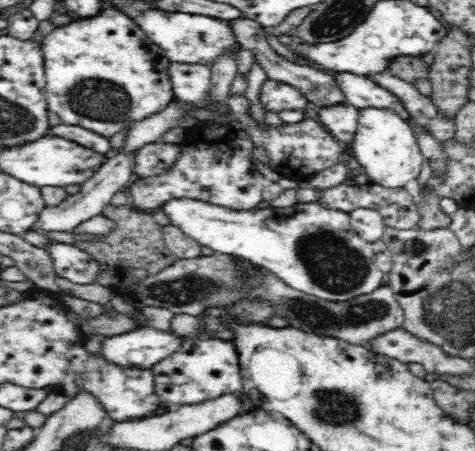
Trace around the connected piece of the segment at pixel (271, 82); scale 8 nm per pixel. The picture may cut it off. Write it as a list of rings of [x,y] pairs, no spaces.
[[[270,78],[261,86],[260,100],[264,110],[277,114],[284,110],[302,110],[304,112],[304,108],[309,103],[309,100],[297,88]]]

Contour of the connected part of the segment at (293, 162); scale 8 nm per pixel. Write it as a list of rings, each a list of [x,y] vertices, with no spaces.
[[[235,95],[227,99],[228,106],[236,121],[244,127],[244,133],[250,137],[254,147],[263,148],[268,154],[268,164],[288,180],[290,185],[297,181],[311,179],[317,173],[326,170],[339,162],[342,155],[347,155],[346,148],[336,141],[326,128],[312,118],[305,118],[296,124],[282,124],[278,128],[274,126],[267,129],[260,128],[258,122],[250,116],[250,102],[242,95]]]

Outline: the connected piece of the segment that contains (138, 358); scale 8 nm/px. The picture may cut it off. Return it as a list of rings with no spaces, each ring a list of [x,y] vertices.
[[[140,326],[136,330],[106,337],[101,355],[118,366],[151,369],[170,354],[177,353],[182,337],[169,332]]]

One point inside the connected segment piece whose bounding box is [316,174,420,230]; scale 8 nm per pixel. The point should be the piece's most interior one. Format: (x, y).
(399, 210)

